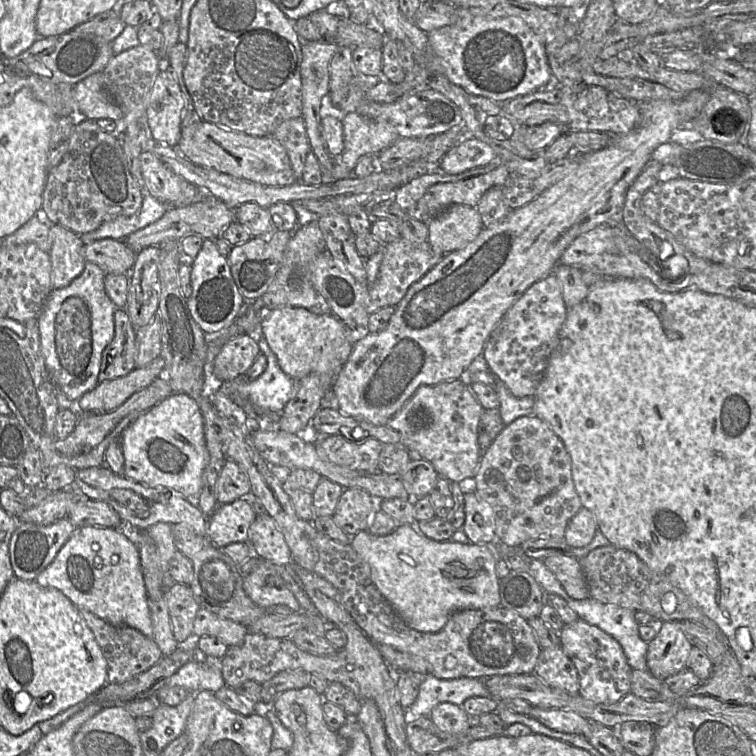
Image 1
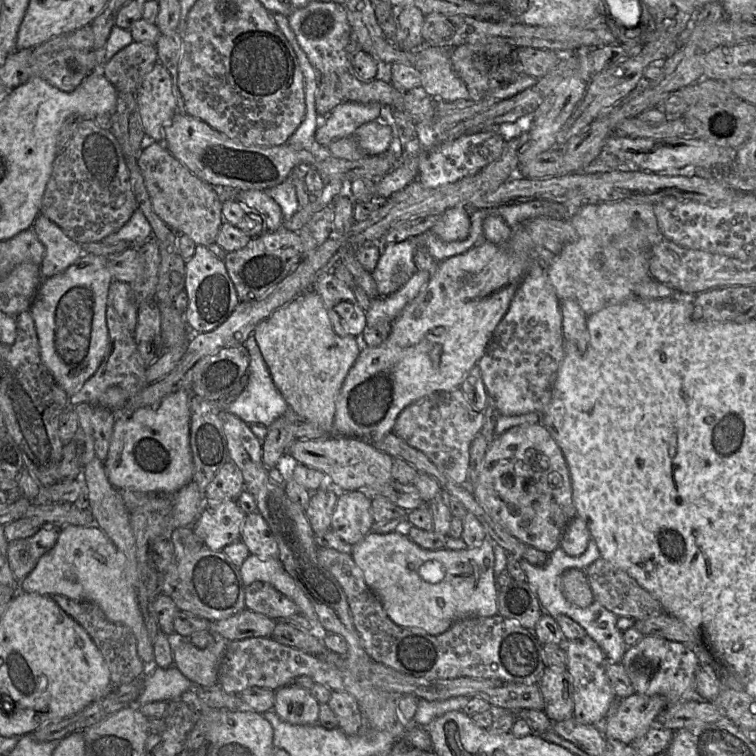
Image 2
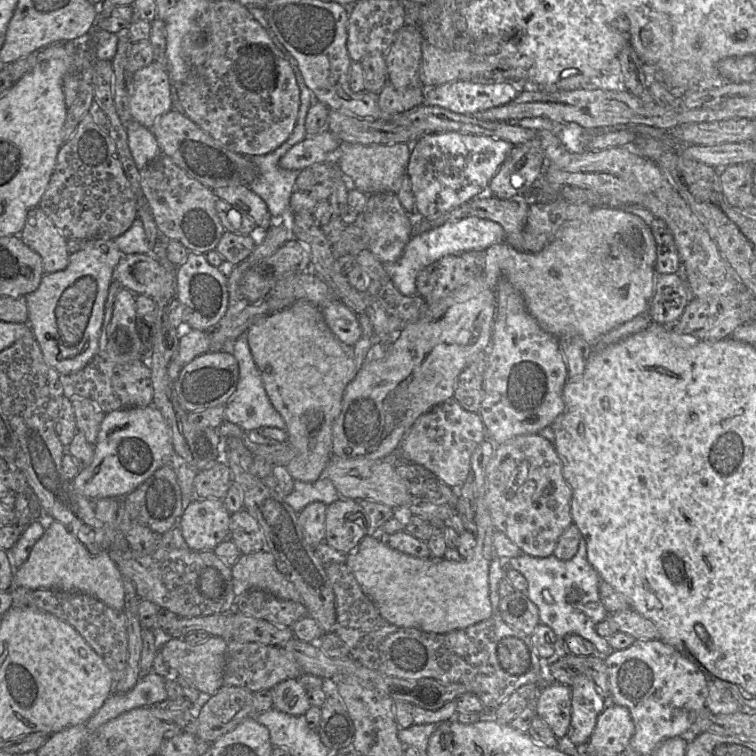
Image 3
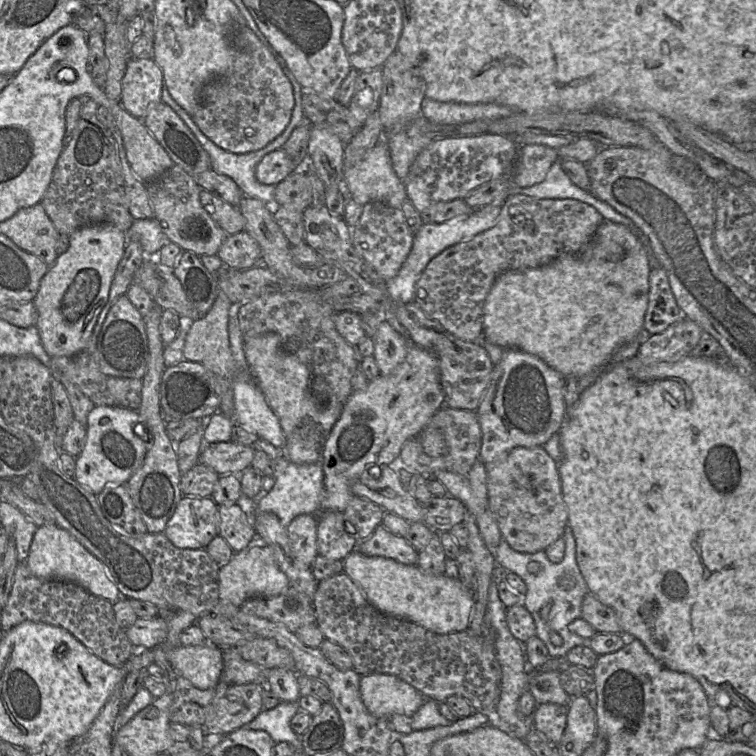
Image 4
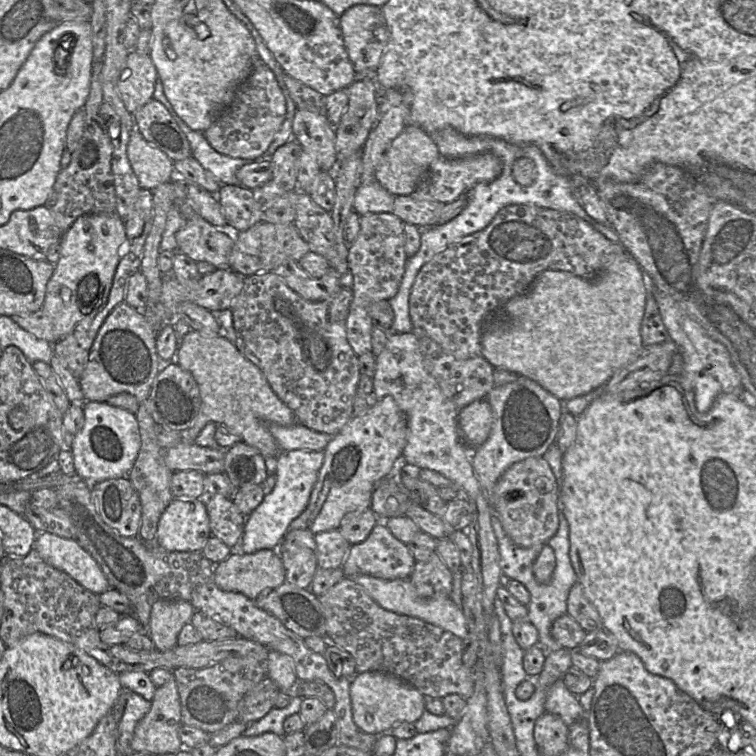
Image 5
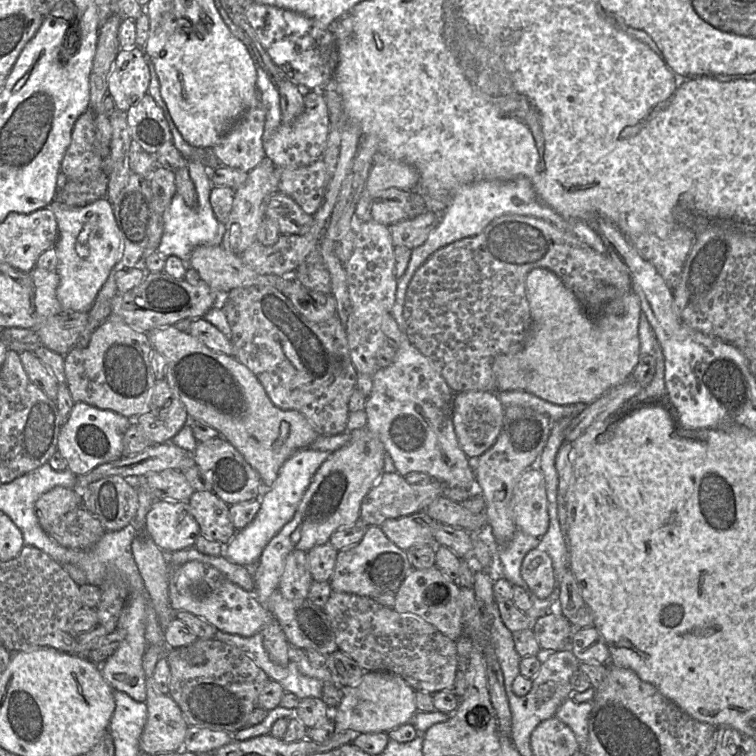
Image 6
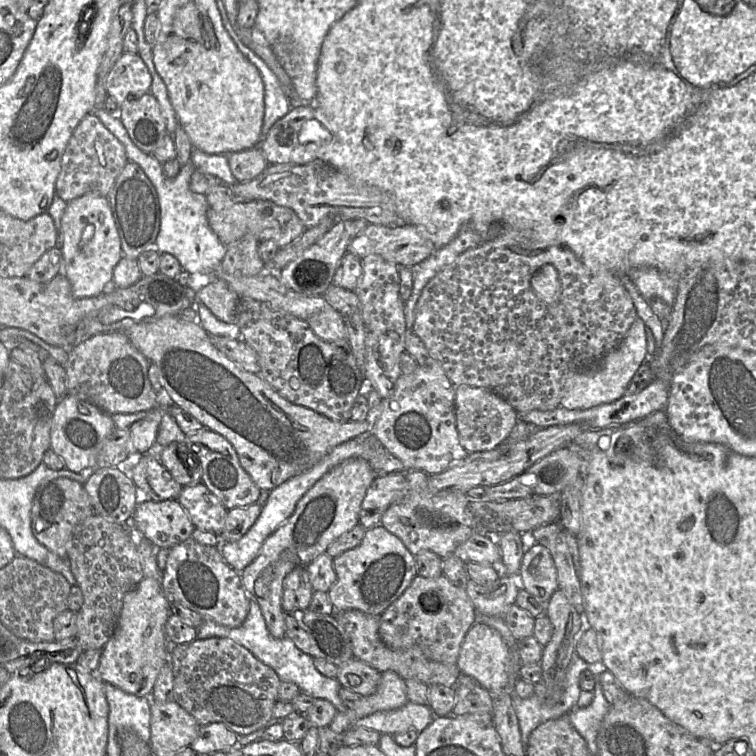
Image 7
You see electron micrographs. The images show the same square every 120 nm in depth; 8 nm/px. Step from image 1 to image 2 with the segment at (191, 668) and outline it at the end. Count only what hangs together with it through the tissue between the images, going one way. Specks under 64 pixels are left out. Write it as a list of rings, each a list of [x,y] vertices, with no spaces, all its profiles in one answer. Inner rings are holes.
[[[150,663],[145,667],[143,678],[144,690],[133,706],[157,701],[180,700],[181,695],[194,685],[174,665],[160,668],[155,663]]]

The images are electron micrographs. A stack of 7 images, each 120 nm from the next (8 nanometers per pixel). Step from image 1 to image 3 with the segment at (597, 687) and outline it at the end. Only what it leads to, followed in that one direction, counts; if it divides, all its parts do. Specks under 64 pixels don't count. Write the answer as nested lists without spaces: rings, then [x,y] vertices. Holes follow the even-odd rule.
[[[576,674],[571,686],[571,722],[566,738],[576,747],[583,747],[605,708],[606,701],[595,683]]]

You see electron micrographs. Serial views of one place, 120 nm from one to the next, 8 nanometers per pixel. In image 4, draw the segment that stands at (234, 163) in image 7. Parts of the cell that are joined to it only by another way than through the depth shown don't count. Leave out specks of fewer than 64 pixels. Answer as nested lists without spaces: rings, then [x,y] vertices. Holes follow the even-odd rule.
[[[247,25],[238,28],[231,41],[234,48],[231,70],[203,86],[199,108],[191,118],[218,147],[231,153],[244,154],[264,148],[285,130],[295,104],[294,91],[272,52]]]

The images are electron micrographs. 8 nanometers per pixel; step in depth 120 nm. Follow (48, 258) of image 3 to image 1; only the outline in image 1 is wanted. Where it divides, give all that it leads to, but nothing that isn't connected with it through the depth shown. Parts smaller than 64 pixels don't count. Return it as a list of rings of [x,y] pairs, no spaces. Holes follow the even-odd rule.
[[[59,224],[50,225],[52,245],[48,252],[51,260],[52,290],[66,287],[78,277],[85,265],[84,243],[80,236]]]

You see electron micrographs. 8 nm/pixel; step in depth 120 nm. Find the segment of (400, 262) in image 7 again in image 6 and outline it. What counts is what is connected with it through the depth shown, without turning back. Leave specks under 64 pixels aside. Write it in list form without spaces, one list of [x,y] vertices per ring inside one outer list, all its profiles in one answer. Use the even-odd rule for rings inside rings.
[[[425,211],[412,219],[391,225],[389,228],[394,247],[405,246],[413,250],[421,246],[440,220],[439,214]]]

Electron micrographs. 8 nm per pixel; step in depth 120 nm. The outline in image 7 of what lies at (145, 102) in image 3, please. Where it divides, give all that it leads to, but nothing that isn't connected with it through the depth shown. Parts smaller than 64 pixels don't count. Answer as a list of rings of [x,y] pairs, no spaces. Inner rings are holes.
[[[123,52],[106,81],[106,89],[120,107],[128,95],[136,98],[150,92],[152,76],[143,59],[136,53]]]

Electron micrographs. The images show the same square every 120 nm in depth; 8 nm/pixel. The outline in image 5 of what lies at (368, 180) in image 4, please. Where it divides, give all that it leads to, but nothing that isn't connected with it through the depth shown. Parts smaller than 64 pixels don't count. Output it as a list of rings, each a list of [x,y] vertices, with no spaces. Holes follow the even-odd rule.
[[[375,179],[360,183],[356,189],[353,211],[359,216],[368,213],[392,213],[395,196],[391,195]]]

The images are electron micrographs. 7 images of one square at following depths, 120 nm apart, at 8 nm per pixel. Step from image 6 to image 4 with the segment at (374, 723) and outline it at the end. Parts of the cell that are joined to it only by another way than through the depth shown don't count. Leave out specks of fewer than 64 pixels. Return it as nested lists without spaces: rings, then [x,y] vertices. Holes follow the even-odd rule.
[[[374,673],[361,677],[360,693],[367,710],[377,718],[390,718],[394,714],[413,717],[416,711],[424,704],[426,698],[415,687],[390,674]]]

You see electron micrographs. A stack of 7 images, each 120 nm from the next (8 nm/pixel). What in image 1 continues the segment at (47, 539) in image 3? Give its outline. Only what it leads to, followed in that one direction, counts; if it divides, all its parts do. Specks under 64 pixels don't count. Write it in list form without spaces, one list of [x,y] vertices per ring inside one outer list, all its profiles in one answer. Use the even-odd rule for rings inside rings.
[[[76,527],[53,562],[35,581],[42,587],[58,589],[78,609],[86,609],[113,626],[129,626],[153,638],[139,551],[121,529]]]

